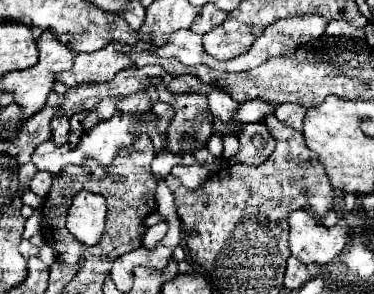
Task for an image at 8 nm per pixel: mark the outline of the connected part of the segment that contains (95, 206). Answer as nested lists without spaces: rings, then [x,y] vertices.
[[[79,192],[67,212],[67,230],[85,246],[95,246],[103,236],[105,198],[91,192]]]

